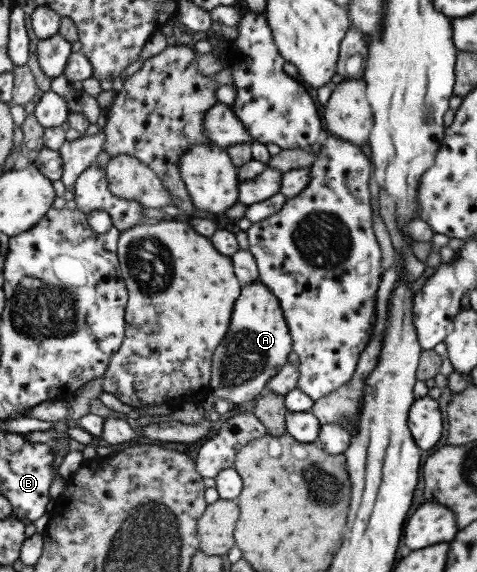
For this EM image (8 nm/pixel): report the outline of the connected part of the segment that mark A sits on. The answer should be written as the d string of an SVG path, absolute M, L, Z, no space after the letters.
M259 280L245 285L241 288L240 295L234 303L232 327L228 327L227 334L222 338L218 347L215 347L211 355L211 376L209 379L211 394L224 399L233 407L239 405L239 403L252 401L265 390L268 380L287 362L286 357L288 357L290 351L291 337L288 334L283 313L276 297Z

